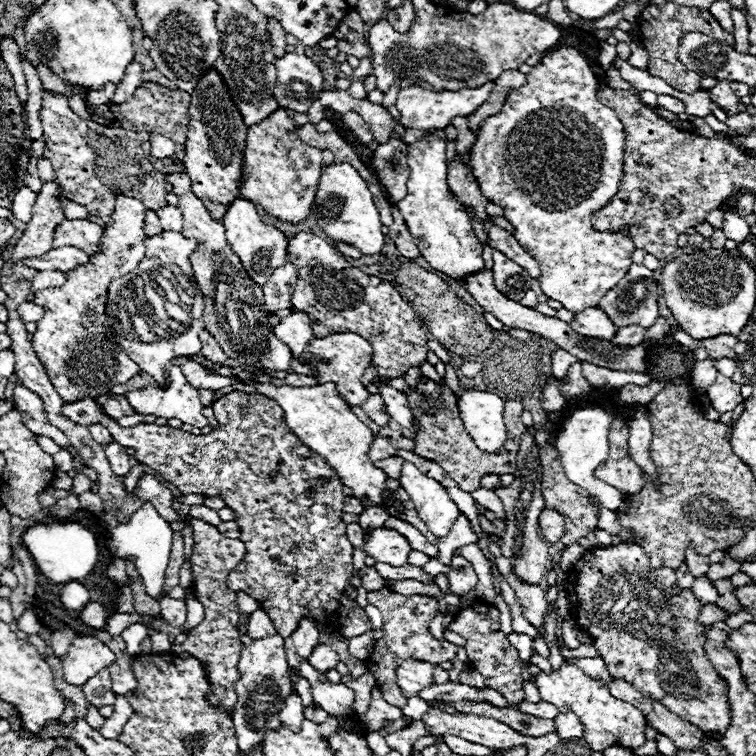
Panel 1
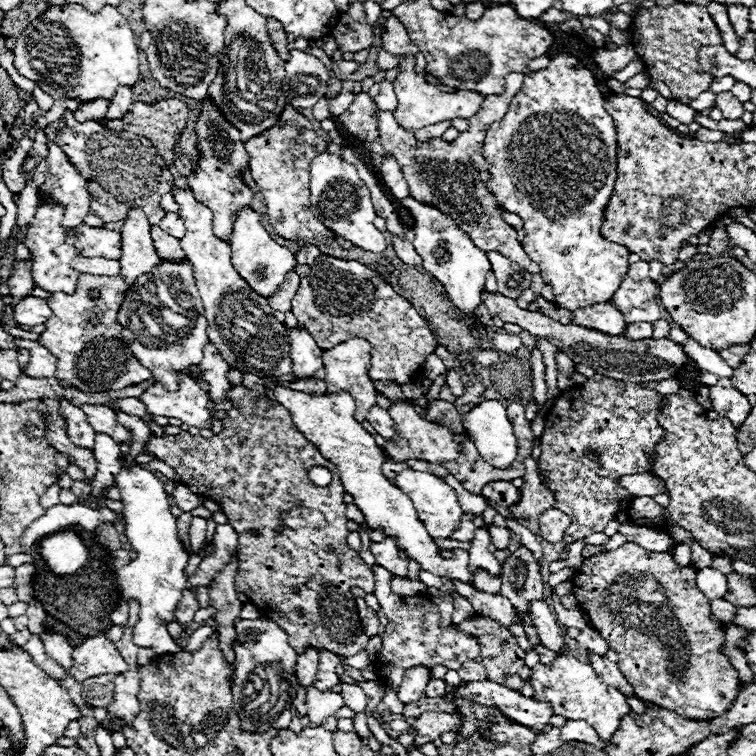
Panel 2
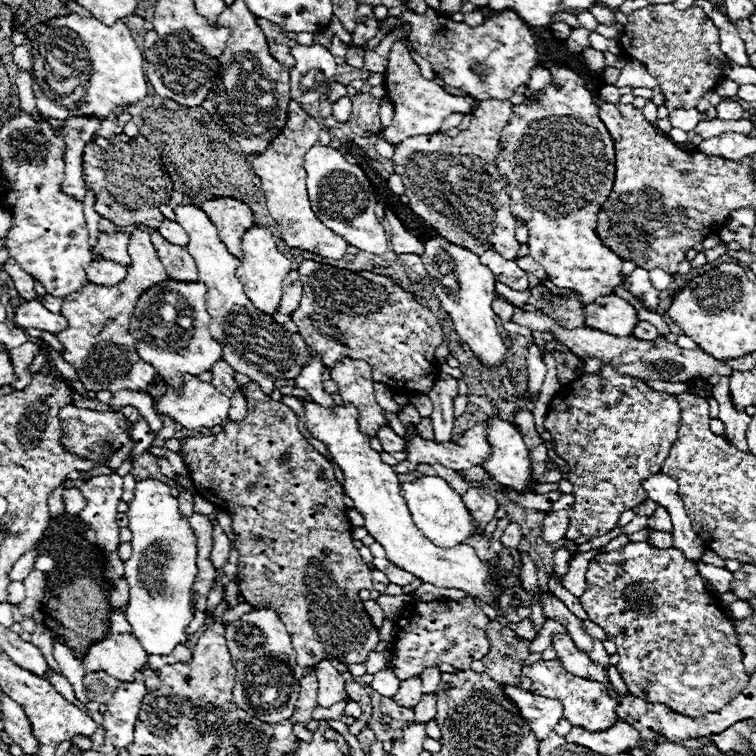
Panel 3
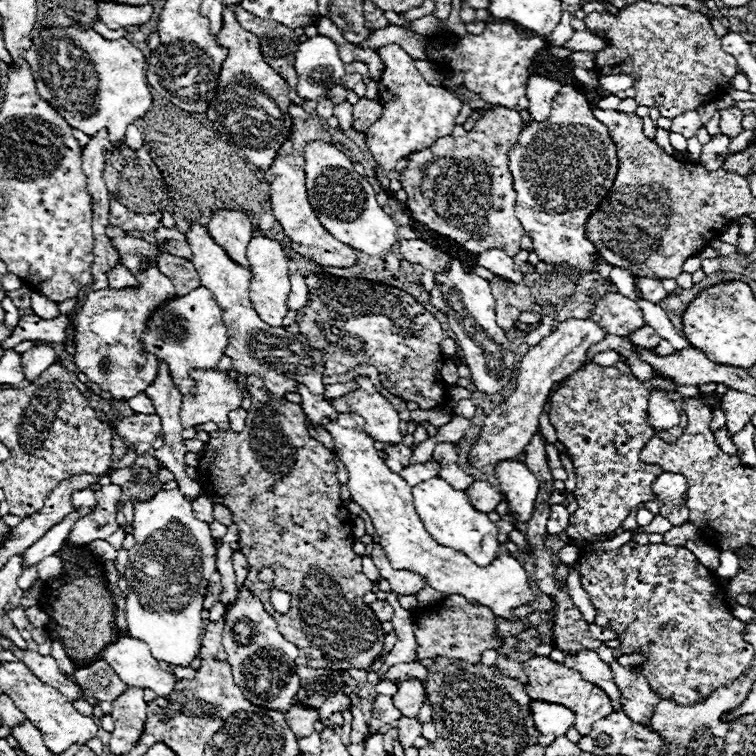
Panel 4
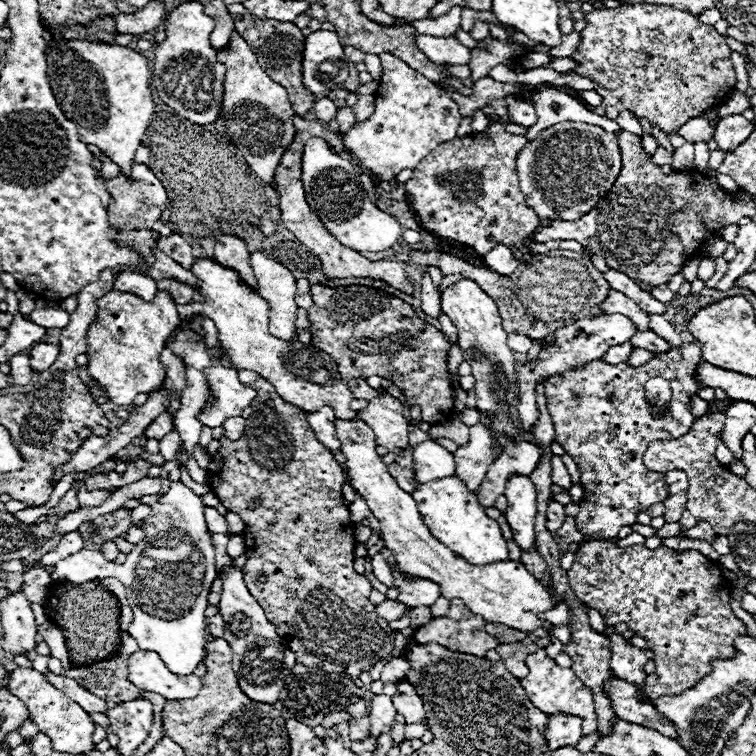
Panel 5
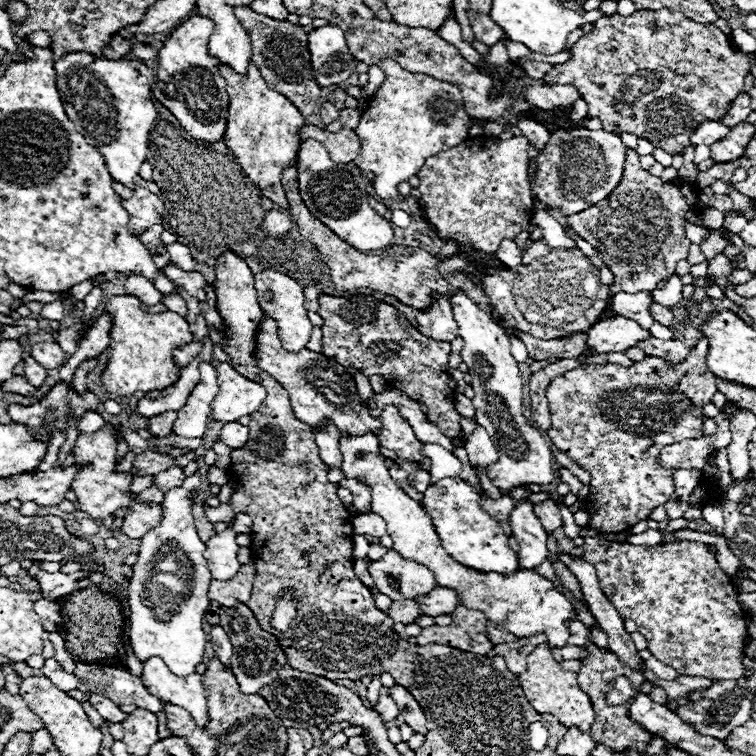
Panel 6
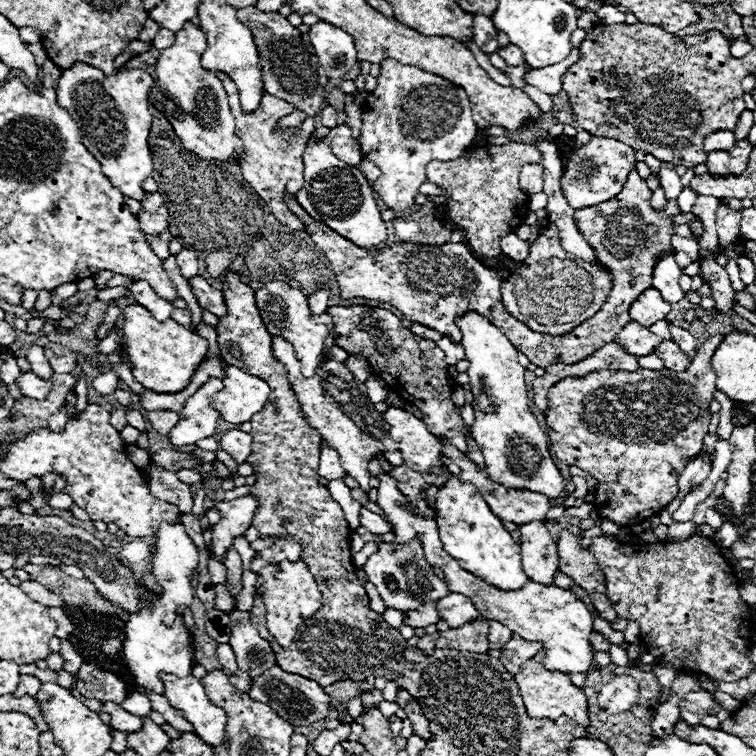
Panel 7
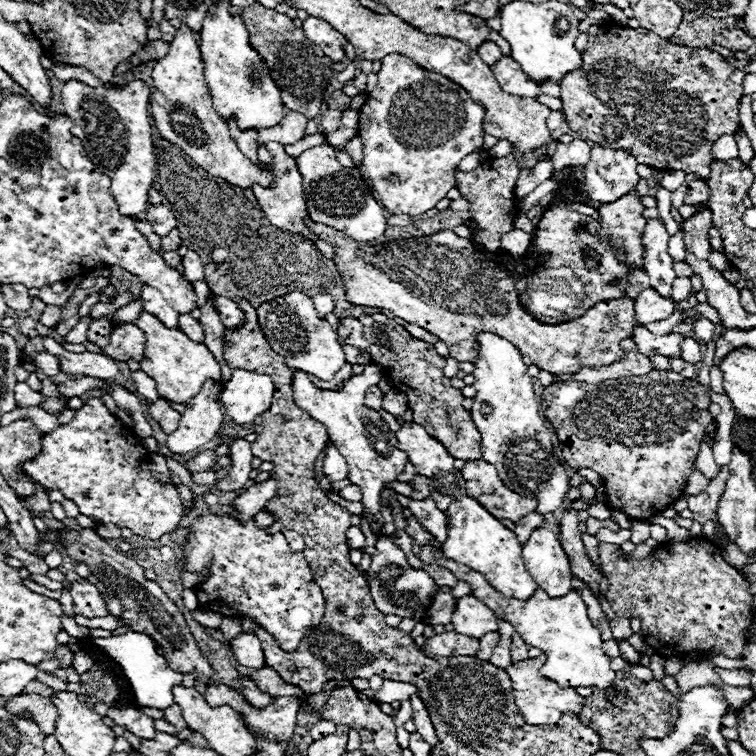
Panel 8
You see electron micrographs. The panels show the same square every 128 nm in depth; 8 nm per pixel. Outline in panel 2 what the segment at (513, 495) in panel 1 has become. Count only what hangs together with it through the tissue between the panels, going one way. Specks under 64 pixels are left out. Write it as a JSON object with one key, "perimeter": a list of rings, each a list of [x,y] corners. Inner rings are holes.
{"perimeter":[[[532,456],[524,460],[524,486],[520,488],[520,502],[512,504],[508,510],[522,520],[532,520],[540,516],[544,510],[554,506],[554,496],[552,492],[542,484],[538,476],[538,464],[534,462]],[[522,546],[510,552],[502,564],[502,588],[500,594],[506,596],[514,608],[528,612],[528,602],[544,598],[544,584],[540,574],[540,564],[534,554]]]}

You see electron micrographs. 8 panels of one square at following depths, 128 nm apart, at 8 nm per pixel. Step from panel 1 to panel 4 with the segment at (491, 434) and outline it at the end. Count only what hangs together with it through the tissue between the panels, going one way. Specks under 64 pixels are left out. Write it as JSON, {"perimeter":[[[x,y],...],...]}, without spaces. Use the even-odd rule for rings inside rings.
{"perimeter":[[[502,460],[494,470],[498,478],[500,490],[506,494],[510,508],[518,516],[520,522],[528,522],[534,510],[534,500],[538,496],[540,484],[534,472],[526,466],[526,462],[518,460]]]}

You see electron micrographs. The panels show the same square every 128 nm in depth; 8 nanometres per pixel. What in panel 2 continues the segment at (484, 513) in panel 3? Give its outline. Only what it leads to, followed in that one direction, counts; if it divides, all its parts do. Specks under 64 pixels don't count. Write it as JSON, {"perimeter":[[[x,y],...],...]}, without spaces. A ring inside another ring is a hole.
{"perimeter":[[[464,514],[464,516],[460,518],[460,524],[456,526],[456,532],[450,536],[450,540],[466,542],[466,540],[470,540],[470,536],[474,536],[474,530],[476,530],[478,526],[482,526],[482,524],[484,524],[482,516],[480,516],[480,518],[472,518],[472,516]]]}

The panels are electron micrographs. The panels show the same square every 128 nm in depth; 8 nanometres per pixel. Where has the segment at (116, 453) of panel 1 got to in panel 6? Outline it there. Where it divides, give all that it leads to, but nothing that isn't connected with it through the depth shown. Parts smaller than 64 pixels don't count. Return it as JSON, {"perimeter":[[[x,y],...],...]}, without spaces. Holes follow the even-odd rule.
{"perimeter":[[[192,474],[184,480],[182,486],[170,488],[166,492],[166,498],[162,502],[162,522],[158,528],[152,528],[144,538],[140,540],[140,550],[136,554],[136,564],[132,566],[132,576],[128,578],[128,604],[130,604],[130,644],[134,648],[134,654],[140,660],[148,660],[150,656],[160,656],[164,664],[176,674],[176,676],[188,676],[196,672],[196,666],[202,662],[206,634],[202,630],[202,618],[210,604],[208,598],[208,586],[212,580],[212,574],[208,570],[208,560],[204,558],[206,544],[198,538],[194,518],[192,518],[192,506],[190,500],[192,490],[200,490],[202,478],[200,474]]]}

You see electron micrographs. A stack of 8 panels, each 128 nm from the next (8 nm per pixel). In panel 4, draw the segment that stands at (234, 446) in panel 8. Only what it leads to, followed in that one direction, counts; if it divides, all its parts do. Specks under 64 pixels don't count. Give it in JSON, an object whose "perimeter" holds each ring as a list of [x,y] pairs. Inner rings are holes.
{"perimeter":[[[240,408],[240,410],[236,410],[236,412],[230,412],[228,420],[230,420],[230,428],[232,428],[234,432],[240,432],[240,428],[244,428],[244,422],[246,422],[246,410]]]}

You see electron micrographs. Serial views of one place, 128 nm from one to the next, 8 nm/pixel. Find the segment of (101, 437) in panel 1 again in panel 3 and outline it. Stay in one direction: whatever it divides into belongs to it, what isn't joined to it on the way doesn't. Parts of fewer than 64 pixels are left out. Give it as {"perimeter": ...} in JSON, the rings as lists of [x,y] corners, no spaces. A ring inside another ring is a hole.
{"perimeter":[[[112,472],[110,476],[94,476],[80,486],[80,492],[88,500],[86,508],[78,514],[96,532],[98,546],[104,552],[114,552],[120,546],[116,504],[122,496],[122,476]]]}

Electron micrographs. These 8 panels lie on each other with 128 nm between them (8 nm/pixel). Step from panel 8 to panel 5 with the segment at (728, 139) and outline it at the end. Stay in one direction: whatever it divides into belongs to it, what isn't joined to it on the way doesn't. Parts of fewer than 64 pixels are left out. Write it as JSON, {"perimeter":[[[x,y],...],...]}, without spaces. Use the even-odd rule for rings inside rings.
{"perimeter":[[[696,116],[696,118],[688,120],[688,124],[682,124],[682,126],[678,128],[678,134],[680,134],[686,142],[696,144],[698,140],[708,142],[708,140],[714,136],[714,128],[708,124],[706,118]]]}

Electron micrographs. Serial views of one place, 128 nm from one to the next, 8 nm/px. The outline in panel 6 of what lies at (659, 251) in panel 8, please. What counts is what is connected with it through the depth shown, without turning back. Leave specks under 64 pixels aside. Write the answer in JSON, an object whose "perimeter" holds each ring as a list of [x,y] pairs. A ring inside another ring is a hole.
{"perimeter":[[[674,274],[666,282],[662,282],[652,292],[652,300],[656,300],[658,304],[664,304],[668,308],[680,304],[680,300],[682,300],[682,282],[680,282],[680,278]]]}

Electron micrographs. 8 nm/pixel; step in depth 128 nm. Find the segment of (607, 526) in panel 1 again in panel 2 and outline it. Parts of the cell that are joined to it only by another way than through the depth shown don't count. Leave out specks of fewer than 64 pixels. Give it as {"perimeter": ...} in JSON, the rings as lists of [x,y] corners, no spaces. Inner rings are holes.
{"perimeter":[[[620,522],[618,532],[628,542],[634,542],[650,552],[666,552],[666,548],[670,546],[670,536],[666,536],[666,532],[660,532],[660,530],[648,530],[648,528],[628,524],[628,522]]]}

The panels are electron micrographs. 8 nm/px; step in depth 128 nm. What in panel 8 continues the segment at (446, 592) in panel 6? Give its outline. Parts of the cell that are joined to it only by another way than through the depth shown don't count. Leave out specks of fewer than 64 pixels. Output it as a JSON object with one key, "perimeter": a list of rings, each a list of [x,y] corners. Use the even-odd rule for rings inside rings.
{"perimeter":[[[464,596],[456,600],[452,614],[452,626],[456,632],[466,636],[484,636],[486,632],[498,630],[498,620],[490,608],[486,608],[474,596]]]}

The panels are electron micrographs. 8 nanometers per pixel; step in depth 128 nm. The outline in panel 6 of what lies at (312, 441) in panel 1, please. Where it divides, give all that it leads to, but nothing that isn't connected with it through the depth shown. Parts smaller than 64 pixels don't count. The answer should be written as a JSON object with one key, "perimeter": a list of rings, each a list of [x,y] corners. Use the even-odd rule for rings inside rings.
{"perimeter":[[[372,432],[362,436],[340,436],[340,452],[344,458],[344,476],[360,480],[372,488],[372,512],[386,520],[386,530],[394,540],[394,548],[400,552],[400,556],[404,556],[404,560],[420,560],[420,564],[424,564],[436,576],[436,584],[454,590],[466,608],[484,612],[490,622],[506,628],[508,632],[514,632],[518,638],[544,632],[550,648],[566,646],[570,632],[564,626],[564,620],[574,618],[576,614],[572,604],[554,590],[550,580],[526,568],[518,568],[512,576],[502,576],[496,572],[480,572],[458,564],[442,548],[432,520],[426,516],[422,506],[390,478],[384,456],[380,454],[378,438]]]}

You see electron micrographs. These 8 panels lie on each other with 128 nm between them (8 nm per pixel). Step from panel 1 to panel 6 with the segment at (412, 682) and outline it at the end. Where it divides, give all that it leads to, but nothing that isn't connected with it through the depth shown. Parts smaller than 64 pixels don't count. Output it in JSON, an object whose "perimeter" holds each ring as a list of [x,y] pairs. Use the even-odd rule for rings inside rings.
{"perimeter":[[[396,684],[396,686],[392,688],[390,696],[392,696],[392,700],[398,704],[400,714],[404,716],[404,722],[410,724],[414,732],[426,734],[426,732],[428,732],[428,730],[426,730],[426,716],[424,716],[424,712],[422,712],[420,704],[416,702],[416,698],[408,692],[408,688]]]}

